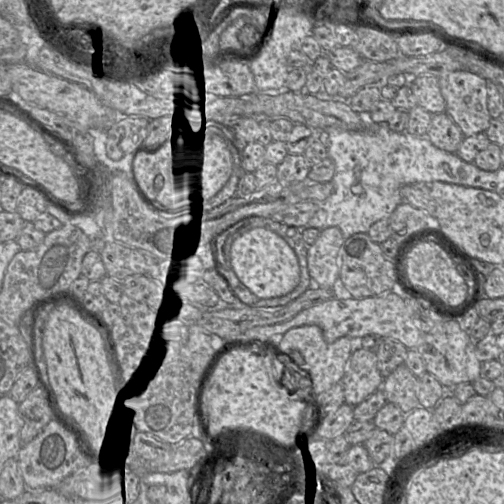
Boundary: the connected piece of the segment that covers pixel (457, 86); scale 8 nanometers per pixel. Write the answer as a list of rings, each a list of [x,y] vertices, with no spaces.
[[[457,70],[439,77],[439,87],[445,100],[445,113],[460,128],[464,137],[487,130],[492,119],[487,109],[487,80],[470,71]]]

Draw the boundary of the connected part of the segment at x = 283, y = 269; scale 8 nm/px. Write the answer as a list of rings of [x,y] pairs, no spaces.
[[[262,227],[249,229],[233,240],[230,265],[238,279],[259,299],[284,296],[300,282],[300,266],[295,251],[281,236]]]

